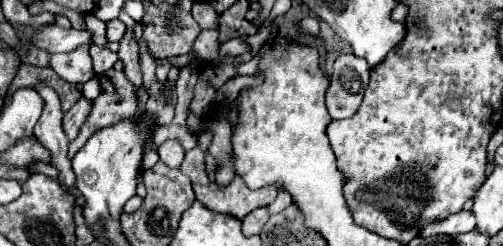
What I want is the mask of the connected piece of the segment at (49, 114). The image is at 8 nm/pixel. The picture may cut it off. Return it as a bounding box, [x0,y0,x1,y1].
[33,82,77,192]

